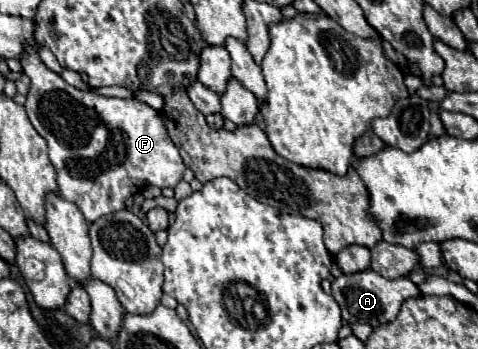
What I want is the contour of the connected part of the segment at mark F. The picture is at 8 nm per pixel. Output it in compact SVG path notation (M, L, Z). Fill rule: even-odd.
M28 48L24 60L20 62L24 66L24 74L32 80L24 108L32 126L48 144L50 162L54 164L58 174L60 196L76 204L88 222L96 222L100 216L124 210L126 198L134 196L144 186L174 188L182 180L186 166L182 162L178 148L168 136L162 116L154 108L136 98L122 100L106 98L94 92L82 92L64 82L52 70L48 70L34 48Z

